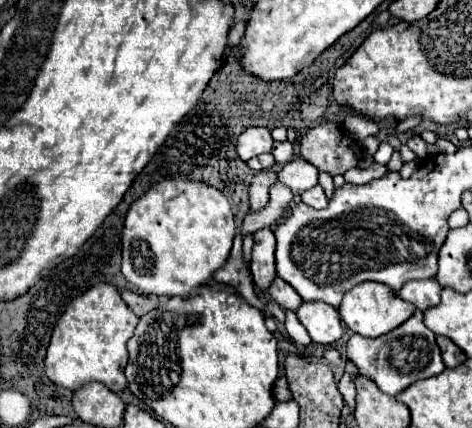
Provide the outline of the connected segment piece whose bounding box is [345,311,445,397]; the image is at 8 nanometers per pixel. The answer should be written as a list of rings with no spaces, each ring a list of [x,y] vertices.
[[[415,311],[411,319],[407,319],[399,329],[393,329],[391,333],[367,339],[361,335],[353,335],[347,341],[347,359],[359,369],[359,375],[371,379],[383,393],[395,397],[401,391],[405,391],[409,385],[421,379],[429,379],[433,375],[439,375],[445,365],[441,361],[441,351],[435,343],[435,333],[427,329],[423,323],[423,313]]]

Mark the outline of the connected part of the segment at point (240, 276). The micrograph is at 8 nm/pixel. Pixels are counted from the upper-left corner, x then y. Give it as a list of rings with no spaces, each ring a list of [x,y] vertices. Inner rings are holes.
[[[237,235],[235,237],[235,245],[231,249],[229,261],[215,273],[213,279],[219,281],[219,283],[225,283],[225,285],[235,287],[249,305],[257,307],[259,311],[267,311],[267,303],[263,303],[257,297],[257,293],[255,293],[253,277],[251,277],[251,271],[249,271],[247,261],[243,257],[243,235]]]

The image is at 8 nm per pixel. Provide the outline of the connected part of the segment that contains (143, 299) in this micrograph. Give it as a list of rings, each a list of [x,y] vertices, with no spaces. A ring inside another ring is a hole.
[[[121,291],[121,297],[137,317],[143,317],[151,309],[155,309],[155,303],[147,295],[137,295],[133,291]]]

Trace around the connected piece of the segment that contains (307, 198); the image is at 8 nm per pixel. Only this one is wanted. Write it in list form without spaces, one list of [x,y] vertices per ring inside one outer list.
[[[319,183],[315,187],[311,187],[309,191],[305,191],[301,195],[301,199],[303,199],[303,203],[307,203],[307,205],[311,205],[315,209],[325,209],[327,207],[327,195],[325,195],[325,191],[323,191],[323,187]]]

